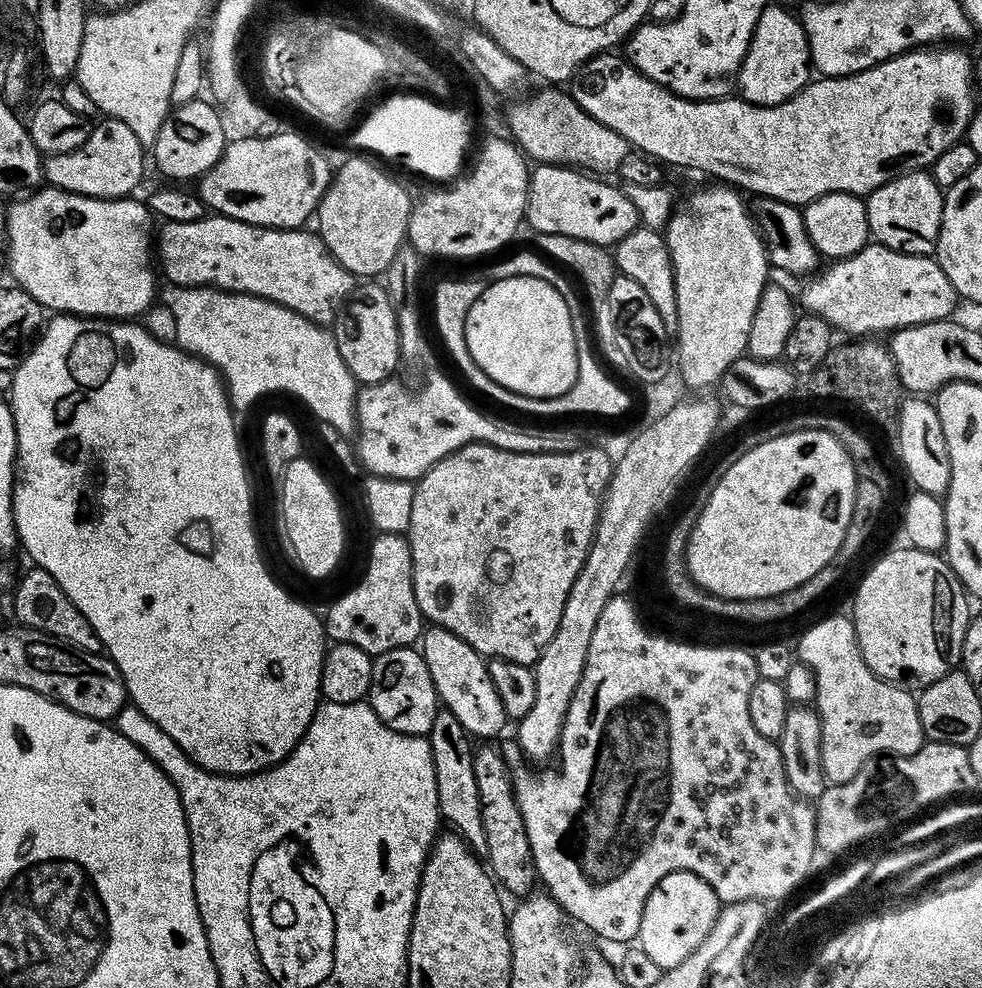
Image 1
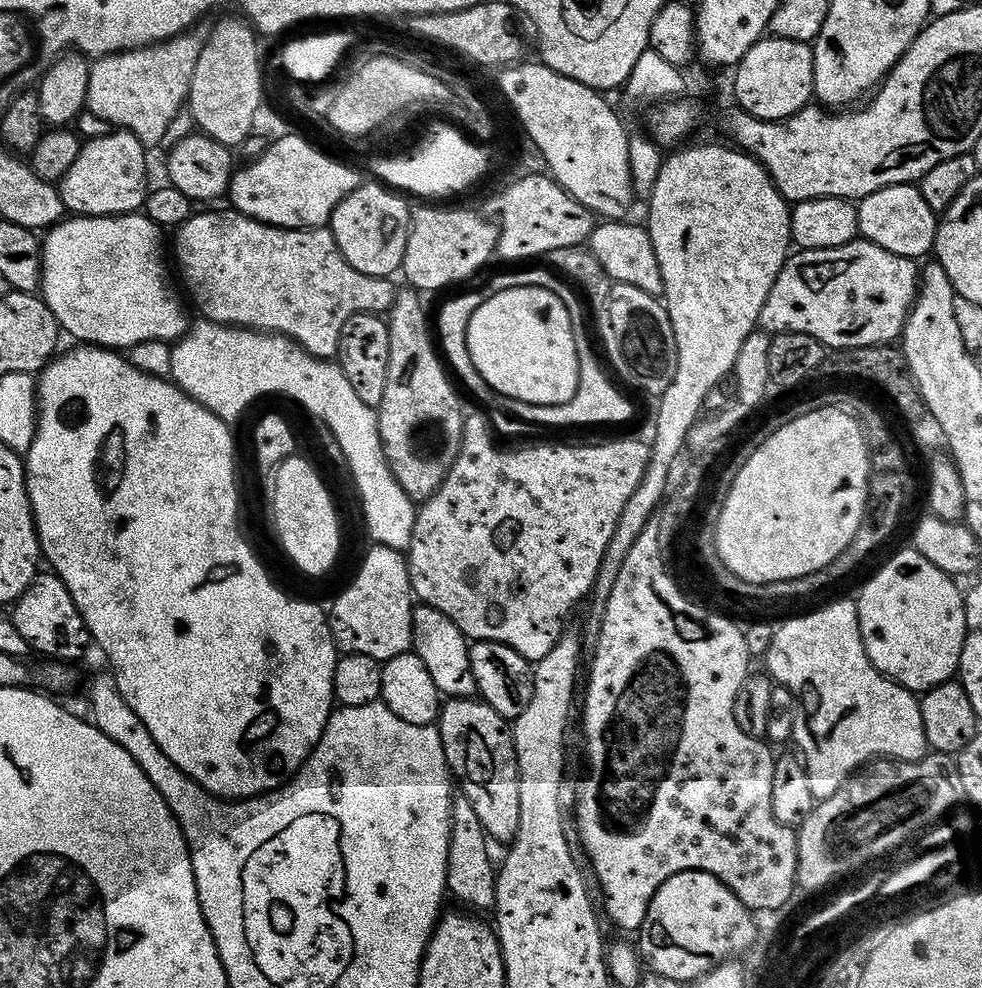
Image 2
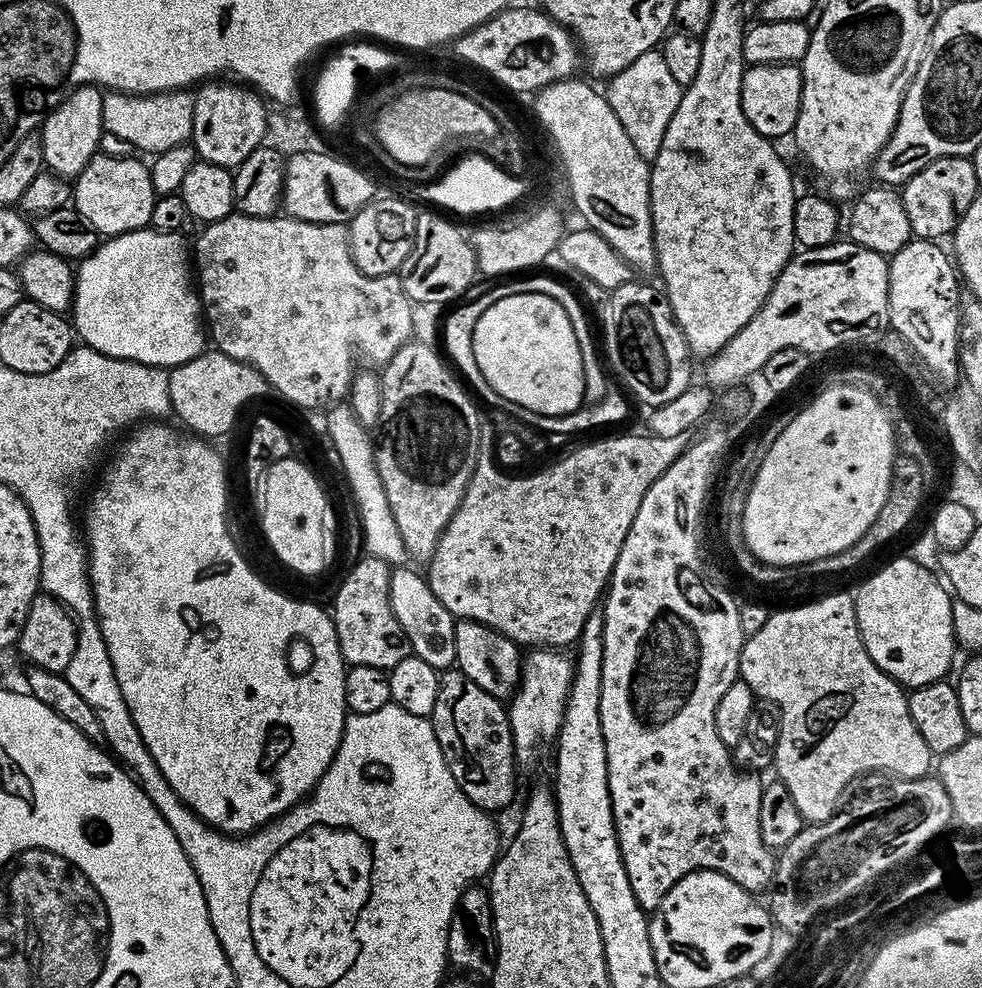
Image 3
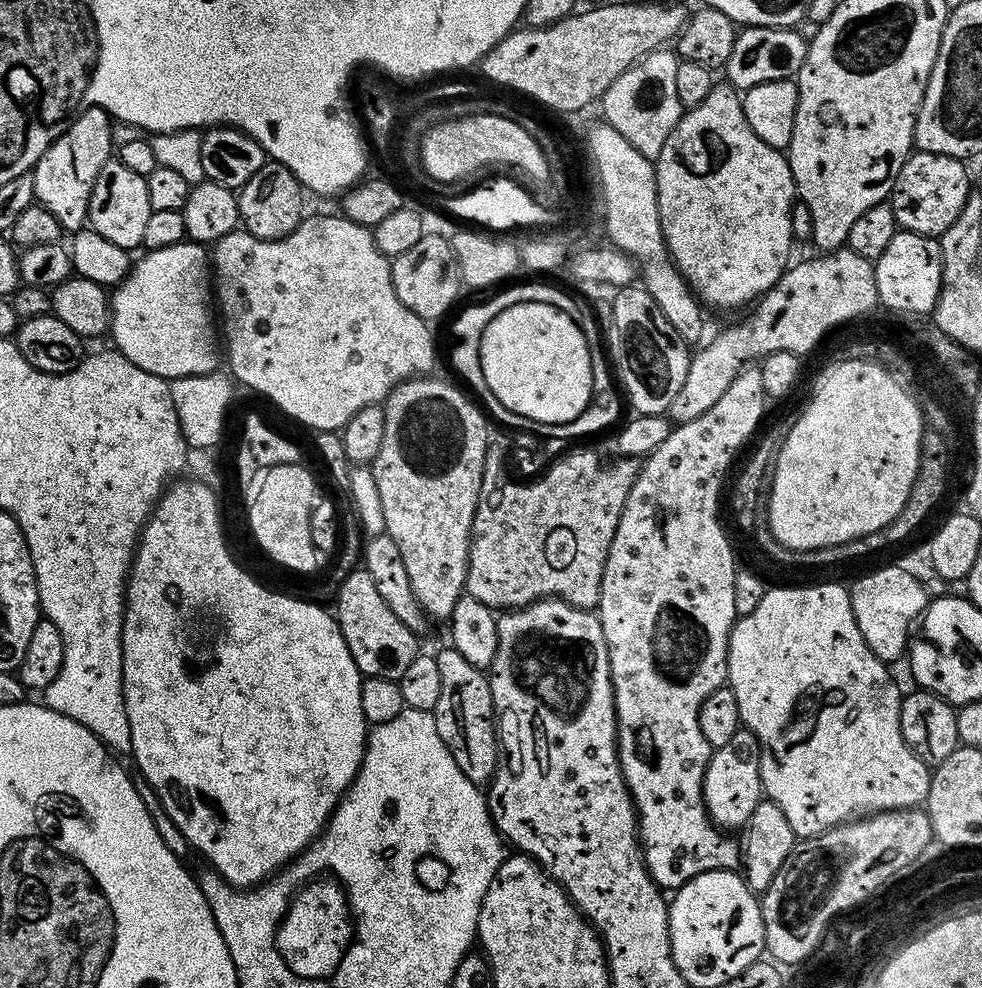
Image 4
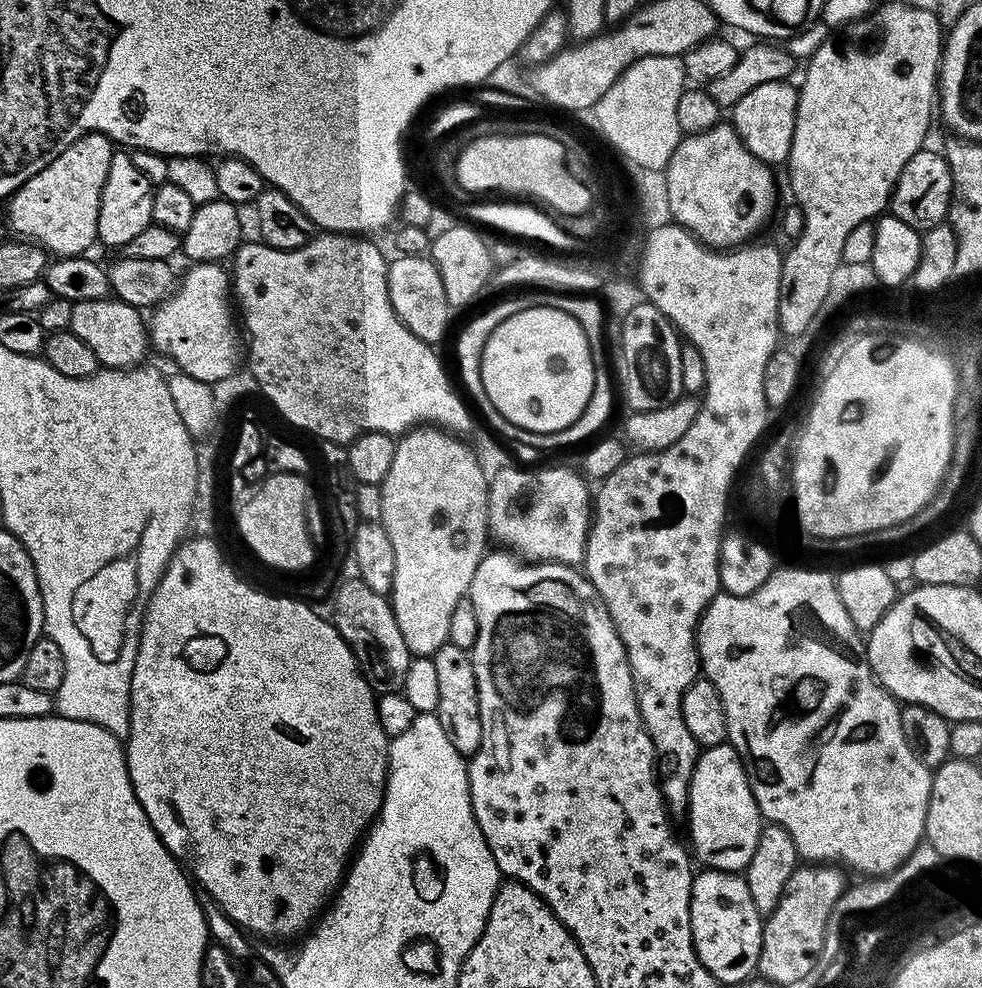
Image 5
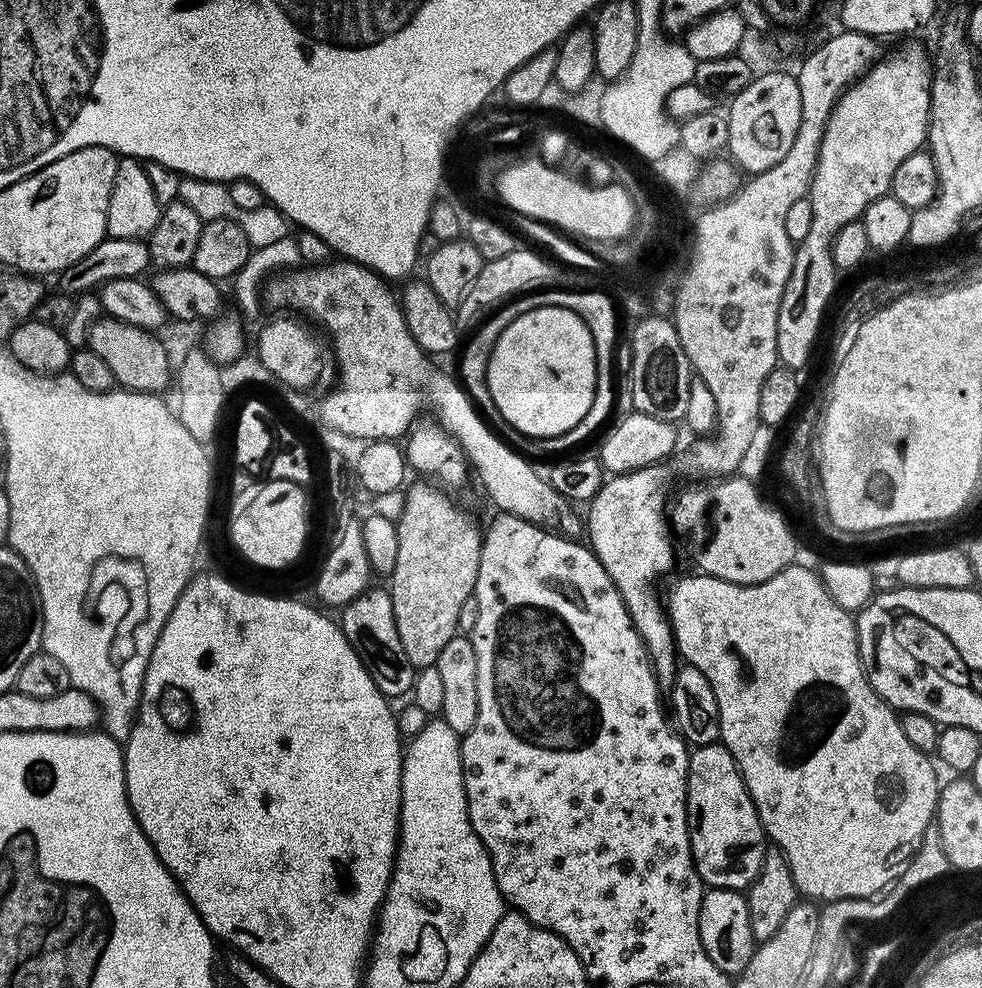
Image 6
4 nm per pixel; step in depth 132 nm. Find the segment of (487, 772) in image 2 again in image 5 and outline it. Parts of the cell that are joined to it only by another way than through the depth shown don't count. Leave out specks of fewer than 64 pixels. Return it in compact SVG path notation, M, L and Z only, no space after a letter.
M447 642L431 658L438 673L436 717L442 722L442 730L446 730L446 738L454 742L454 750L458 750L465 758L470 758L480 749L482 742L482 710L478 706L478 686L472 653L469 649Z

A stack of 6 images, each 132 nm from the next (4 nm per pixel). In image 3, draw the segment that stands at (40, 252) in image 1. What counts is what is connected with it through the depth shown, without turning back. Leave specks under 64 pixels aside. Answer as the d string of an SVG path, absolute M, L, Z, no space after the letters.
M151 226L139 228L107 237L75 265L76 293L70 309L70 323L75 335L79 339L81 336L87 347L119 360L133 360L165 370L190 362L205 351L202 305L190 271L190 248L184 245L182 237L180 232L160 232Z

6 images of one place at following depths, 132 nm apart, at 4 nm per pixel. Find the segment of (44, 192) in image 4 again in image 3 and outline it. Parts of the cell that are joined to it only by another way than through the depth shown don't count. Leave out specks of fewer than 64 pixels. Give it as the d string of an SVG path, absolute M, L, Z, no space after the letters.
M82 84L71 89L65 95L64 101L51 109L45 116L40 141L44 144L44 162L49 172L57 176L75 178L90 162L90 158L97 155L100 147L100 135L104 133L102 122L102 102L105 93L95 84Z

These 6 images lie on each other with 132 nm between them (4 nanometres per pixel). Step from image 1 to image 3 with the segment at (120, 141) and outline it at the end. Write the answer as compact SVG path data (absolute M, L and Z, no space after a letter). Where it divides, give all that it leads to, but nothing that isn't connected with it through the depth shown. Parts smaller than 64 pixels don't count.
M97 154L75 177L72 188L75 211L86 218L89 226L101 237L126 234L151 225L157 194L150 182L148 164L136 159L140 158Z

